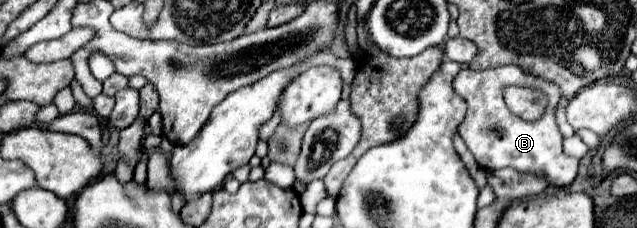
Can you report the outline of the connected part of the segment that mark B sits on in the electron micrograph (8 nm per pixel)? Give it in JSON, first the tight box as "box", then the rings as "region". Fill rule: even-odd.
{"box":[454,66,578,186],"region":[[[500,66],[488,70],[460,70],[454,80],[454,90],[466,100],[468,112],[462,124],[458,126],[458,134],[462,136],[468,150],[476,156],[476,162],[484,170],[500,170],[500,168],[516,168],[520,172],[544,172],[550,182],[556,186],[566,186],[576,178],[578,160],[570,158],[562,150],[562,134],[554,120],[554,108],[560,102],[560,86],[548,82],[540,76],[524,72],[518,66]],[[506,86],[530,86],[540,88],[546,96],[552,96],[552,108],[536,122],[526,122],[514,116],[506,104],[502,90]]]}

